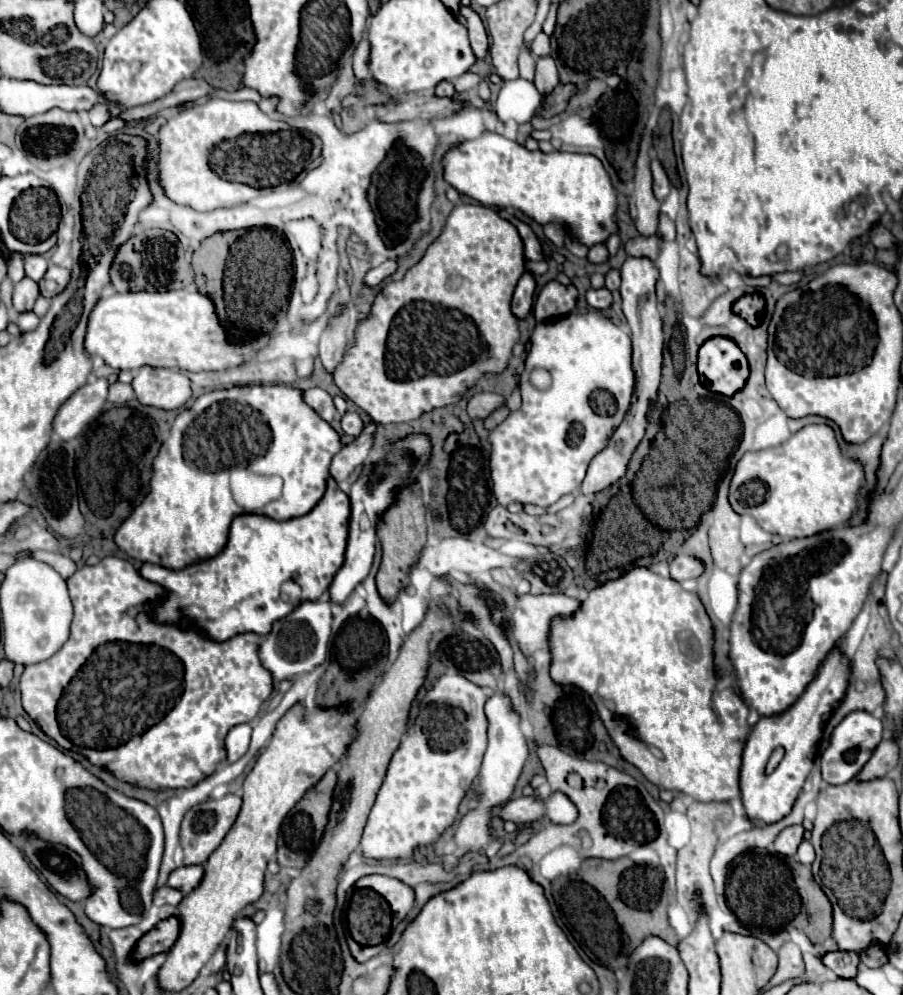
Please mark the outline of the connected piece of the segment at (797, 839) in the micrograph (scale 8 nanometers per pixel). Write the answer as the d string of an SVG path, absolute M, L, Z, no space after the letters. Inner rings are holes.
M791 825L787 829L783 829L779 833L779 837L775 839L775 849L781 853L781 855L787 855L787 857L793 857L797 853L797 847L799 843L803 841L803 825Z

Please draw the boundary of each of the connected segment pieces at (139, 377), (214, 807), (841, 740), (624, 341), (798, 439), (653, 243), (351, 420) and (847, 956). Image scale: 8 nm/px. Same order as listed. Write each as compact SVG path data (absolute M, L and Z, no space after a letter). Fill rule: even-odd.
M141 367L135 373L133 389L139 403L157 409L177 409L191 397L189 377L175 369Z
M225 795L221 799L207 799L199 805L195 805L181 823L181 847L185 851L185 865L203 865L207 857L219 847L227 831L237 819L237 813L241 809L241 797L239 795Z
M855 711L849 713L835 729L831 735L831 743L825 749L825 753L821 755L821 773L823 779L831 785L843 785L847 781L851 781L861 767L867 763L867 759L871 757L873 749L879 745L879 741L883 739L883 723L873 717L867 711Z
M589 311L569 313L537 323L529 337L529 353L521 373L523 405L521 409L509 413L509 417L489 433L489 471L497 503L503 507L509 503L549 507L563 495L573 493L581 485L591 459L605 449L607 439L623 421L631 401L633 385L635 375L631 369L631 339L615 323L611 323L609 317L601 315L599 311ZM537 367L547 369L553 377L553 383L547 391L535 391L529 383L529 373Z
M807 425L777 447L747 451L729 481L729 503L735 513L753 517L769 533L789 539L809 537L847 523L861 485L863 467L841 455L833 429Z
M653 235L653 237L635 237L635 239L629 239L623 249L629 257L655 259L657 257L657 245L659 245L657 235Z
M347 411L347 413L343 415L343 419L341 419L341 427L343 427L343 431L345 431L347 435L359 437L361 431L363 431L363 421L361 421L361 417L359 417L357 413Z
M833 951L823 955L823 963L843 979L853 979L857 975L859 955L853 951Z

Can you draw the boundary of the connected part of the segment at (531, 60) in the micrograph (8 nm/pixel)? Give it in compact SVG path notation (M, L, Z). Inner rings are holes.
M523 49L521 55L519 55L519 71L521 71L523 79L533 81L533 75L535 75L535 57L531 57L531 53L527 49Z

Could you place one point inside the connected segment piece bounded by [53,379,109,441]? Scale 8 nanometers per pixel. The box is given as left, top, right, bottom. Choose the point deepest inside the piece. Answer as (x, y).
(83, 406)

